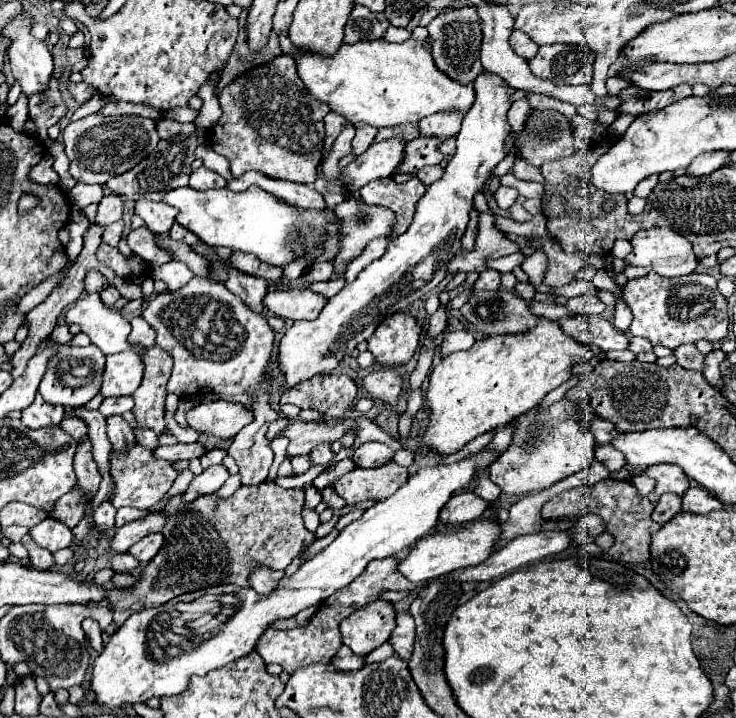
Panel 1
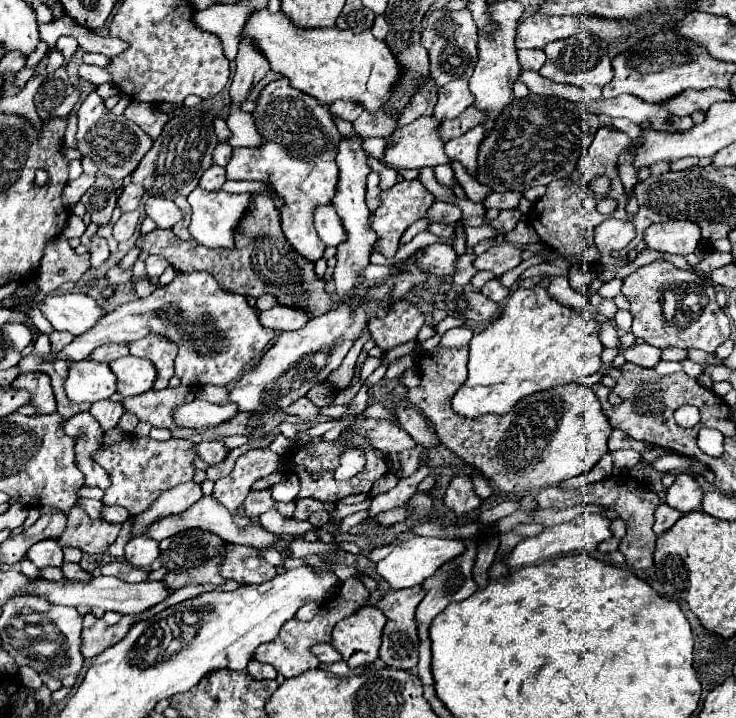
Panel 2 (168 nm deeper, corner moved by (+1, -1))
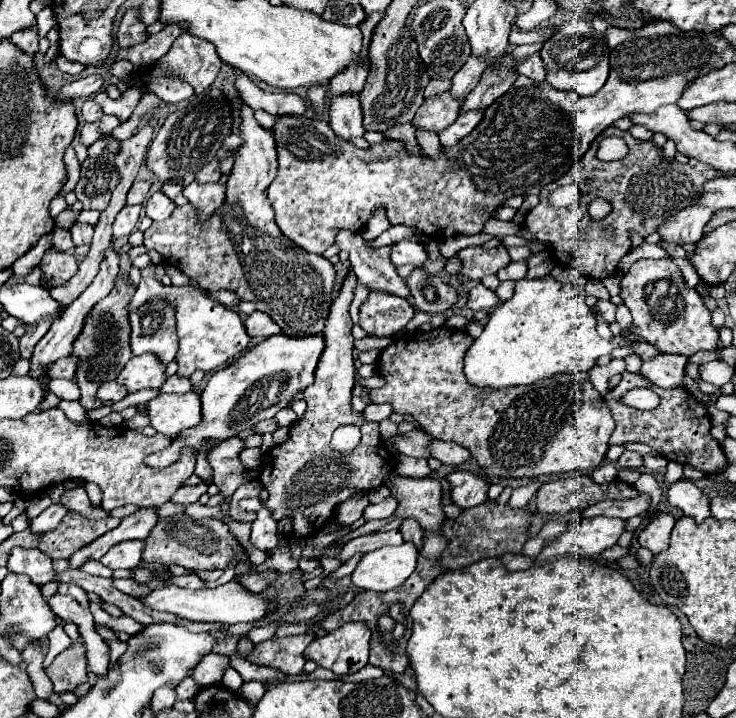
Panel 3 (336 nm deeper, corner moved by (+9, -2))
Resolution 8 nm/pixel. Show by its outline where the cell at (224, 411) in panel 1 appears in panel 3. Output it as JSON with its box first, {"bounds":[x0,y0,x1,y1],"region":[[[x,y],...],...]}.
{"bounds":[146,393,200,437],"region":[[[160,393],[156,399],[146,403],[146,413],[150,417],[150,425],[168,437],[174,437],[182,429],[190,429],[200,423],[200,395],[184,393],[184,395],[168,395]]]}

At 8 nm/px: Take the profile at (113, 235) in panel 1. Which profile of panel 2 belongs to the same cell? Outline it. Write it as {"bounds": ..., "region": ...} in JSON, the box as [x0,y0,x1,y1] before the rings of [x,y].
{"bounds":[112,210,140,242],"region":[[[138,210],[122,214],[122,216],[118,218],[118,222],[114,224],[114,232],[112,232],[114,240],[118,240],[118,242],[128,240],[128,238],[134,234],[138,222],[140,222],[140,212],[138,212]]]}

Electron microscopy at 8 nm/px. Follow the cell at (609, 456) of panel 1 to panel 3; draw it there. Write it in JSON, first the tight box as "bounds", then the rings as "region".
{"bounds":[616,451,644,469],"region":[[[624,451],[616,463],[618,463],[620,467],[626,467],[626,469],[640,469],[640,467],[644,465],[644,459],[642,459],[640,453]]]}

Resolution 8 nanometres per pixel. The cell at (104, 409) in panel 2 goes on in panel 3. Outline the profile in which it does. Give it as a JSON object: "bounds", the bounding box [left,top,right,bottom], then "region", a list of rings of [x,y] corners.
{"bounds":[72,275,136,409],"region":[[[118,275],[116,277],[116,287],[100,301],[92,311],[88,313],[88,319],[84,319],[84,331],[80,331],[80,339],[76,339],[76,347],[72,347],[72,355],[80,359],[80,369],[76,371],[76,385],[80,387],[80,403],[84,409],[94,409],[100,407],[102,401],[96,399],[96,387],[100,383],[108,381],[110,377],[116,377],[122,369],[124,363],[132,359],[132,349],[130,349],[130,321],[128,321],[128,299],[136,293],[136,287],[130,281],[130,275]]]}

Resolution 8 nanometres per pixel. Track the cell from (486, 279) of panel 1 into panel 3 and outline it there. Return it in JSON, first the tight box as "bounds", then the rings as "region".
{"bounds":[466,283,498,311],"region":[[[478,283],[470,293],[468,293],[468,303],[466,307],[472,309],[472,311],[480,311],[480,309],[486,309],[490,311],[492,307],[496,307],[498,303],[498,297],[494,291],[486,289],[482,283]]]}

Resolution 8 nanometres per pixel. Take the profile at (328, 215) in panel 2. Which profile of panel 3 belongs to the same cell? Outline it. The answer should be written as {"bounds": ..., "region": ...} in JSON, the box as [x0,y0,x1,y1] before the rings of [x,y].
{"bounds":[336,231,410,297],"region":[[[338,231],[336,243],[350,253],[350,263],[358,281],[370,291],[388,291],[398,297],[410,297],[404,279],[400,279],[396,267],[390,263],[388,247],[368,249],[360,233],[352,231]]]}

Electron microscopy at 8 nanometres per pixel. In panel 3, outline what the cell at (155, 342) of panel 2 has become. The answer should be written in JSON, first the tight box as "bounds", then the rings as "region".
{"bounds":[130,299,178,365],"region":[[[150,299],[144,307],[130,313],[132,351],[134,355],[154,353],[168,365],[178,351],[176,311],[166,299]]]}

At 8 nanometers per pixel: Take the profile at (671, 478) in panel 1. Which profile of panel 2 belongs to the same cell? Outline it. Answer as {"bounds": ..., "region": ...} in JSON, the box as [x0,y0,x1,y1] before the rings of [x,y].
{"bounds":[666,472,704,514],"region":[[[678,472],[674,484],[666,490],[666,504],[686,514],[692,510],[700,510],[702,494],[704,492],[692,474]]]}

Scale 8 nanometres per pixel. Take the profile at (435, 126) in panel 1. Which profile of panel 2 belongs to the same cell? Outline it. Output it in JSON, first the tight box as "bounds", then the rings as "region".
{"bounds":[432,80,474,122],"region":[[[452,80],[446,86],[438,88],[438,104],[434,106],[432,118],[436,118],[438,122],[452,120],[472,104],[474,98],[468,90],[468,80]]]}

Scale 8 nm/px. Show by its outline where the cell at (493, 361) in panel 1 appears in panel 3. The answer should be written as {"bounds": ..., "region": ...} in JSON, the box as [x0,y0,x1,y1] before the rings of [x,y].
{"bounds":[464,275,616,389],"region":[[[550,275],[518,281],[514,297],[490,311],[482,335],[468,349],[464,359],[466,379],[478,387],[498,389],[532,385],[554,373],[590,371],[598,357],[608,355],[616,343],[604,341],[598,335],[598,321],[584,299],[584,287],[560,283]]]}

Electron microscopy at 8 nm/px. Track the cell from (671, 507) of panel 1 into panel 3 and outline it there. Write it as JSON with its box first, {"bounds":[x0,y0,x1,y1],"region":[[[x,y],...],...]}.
{"bounds":[638,513,674,555],"region":[[[658,513],[640,533],[638,533],[638,543],[646,549],[650,549],[654,555],[664,551],[668,547],[670,531],[674,527],[674,517],[668,513]]]}

